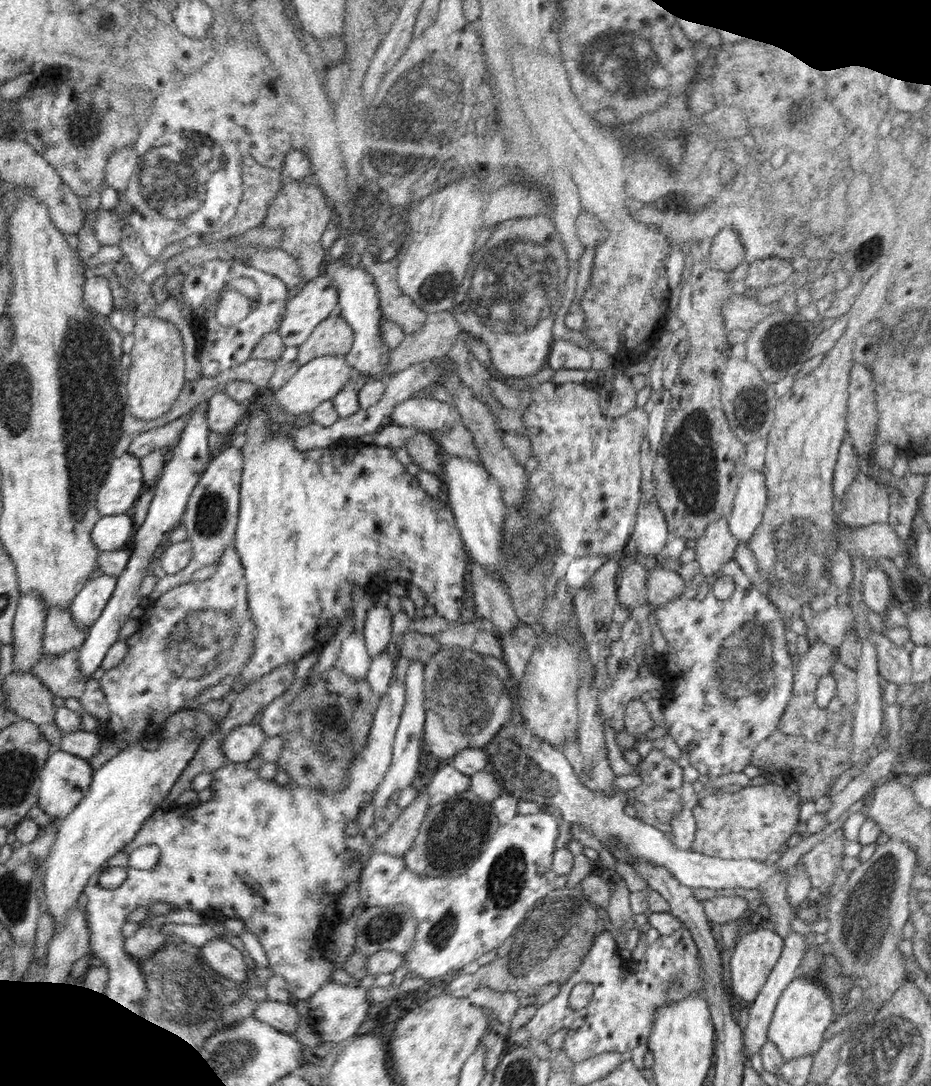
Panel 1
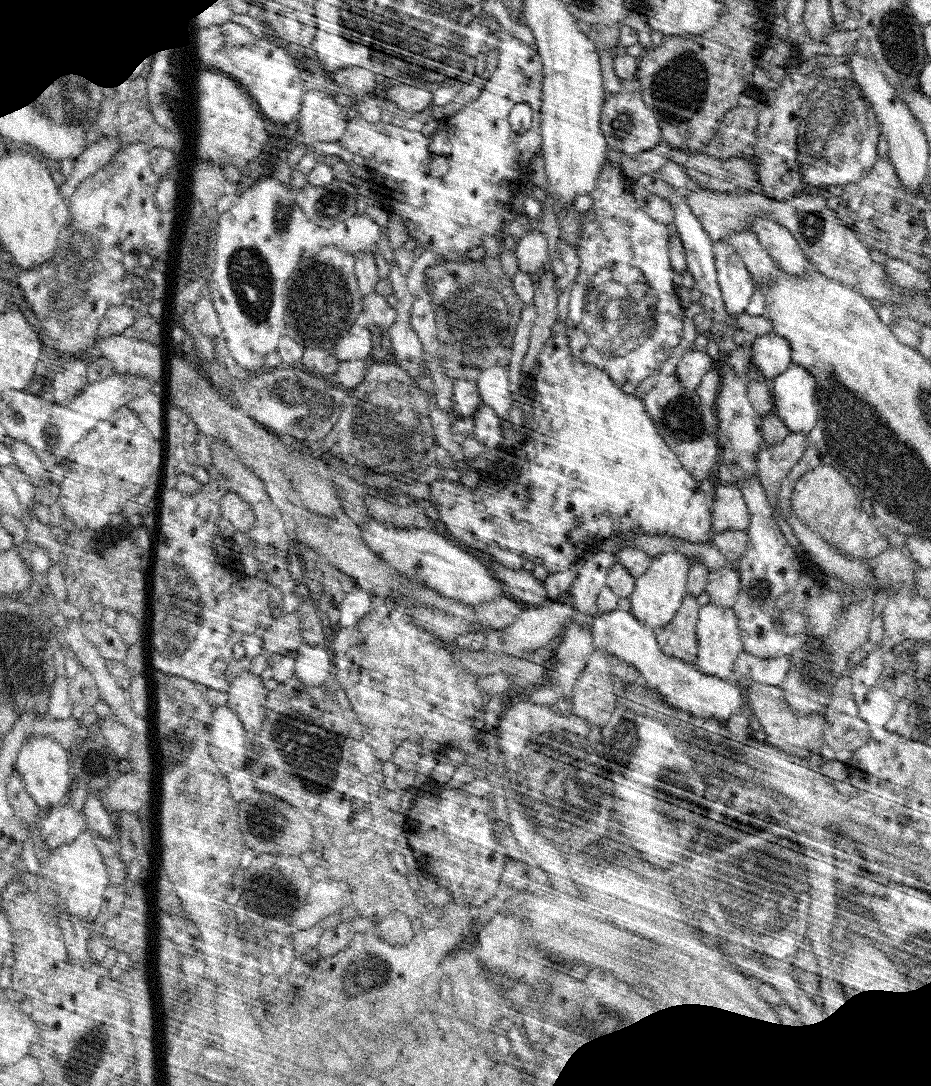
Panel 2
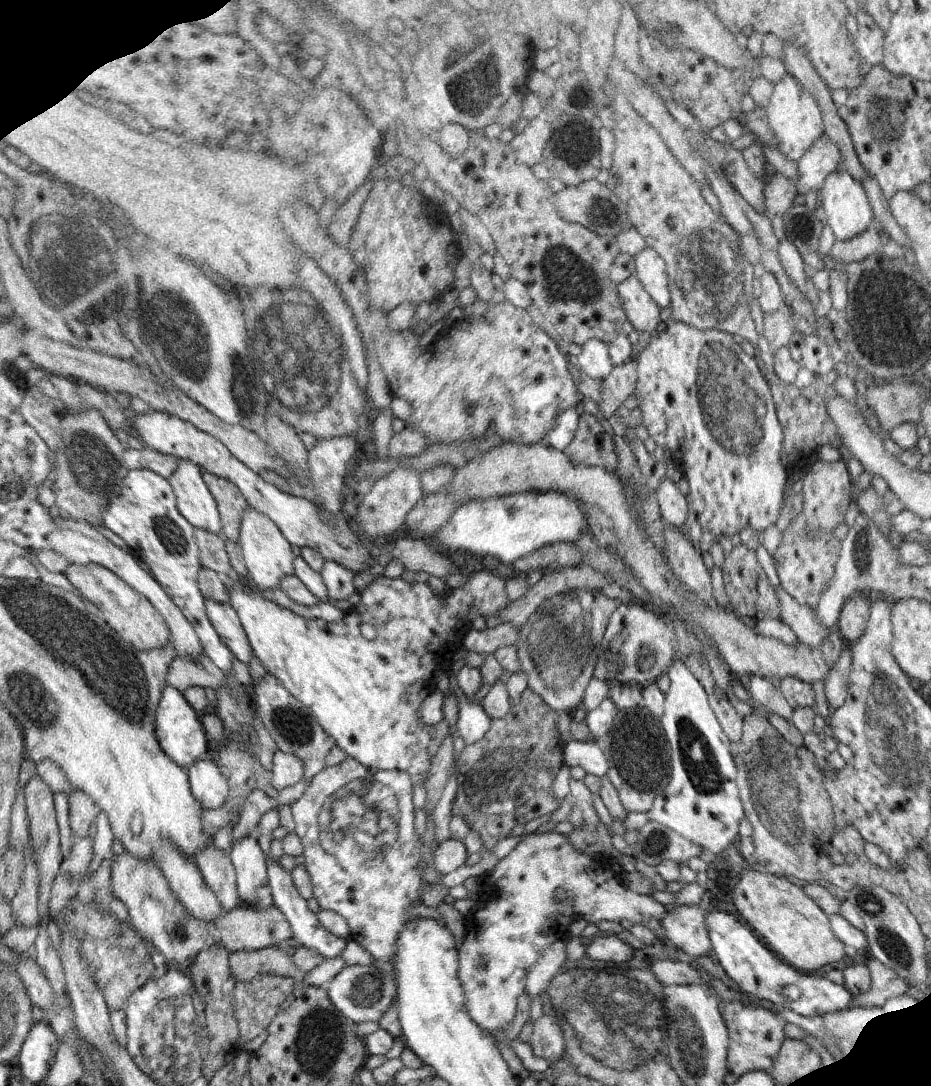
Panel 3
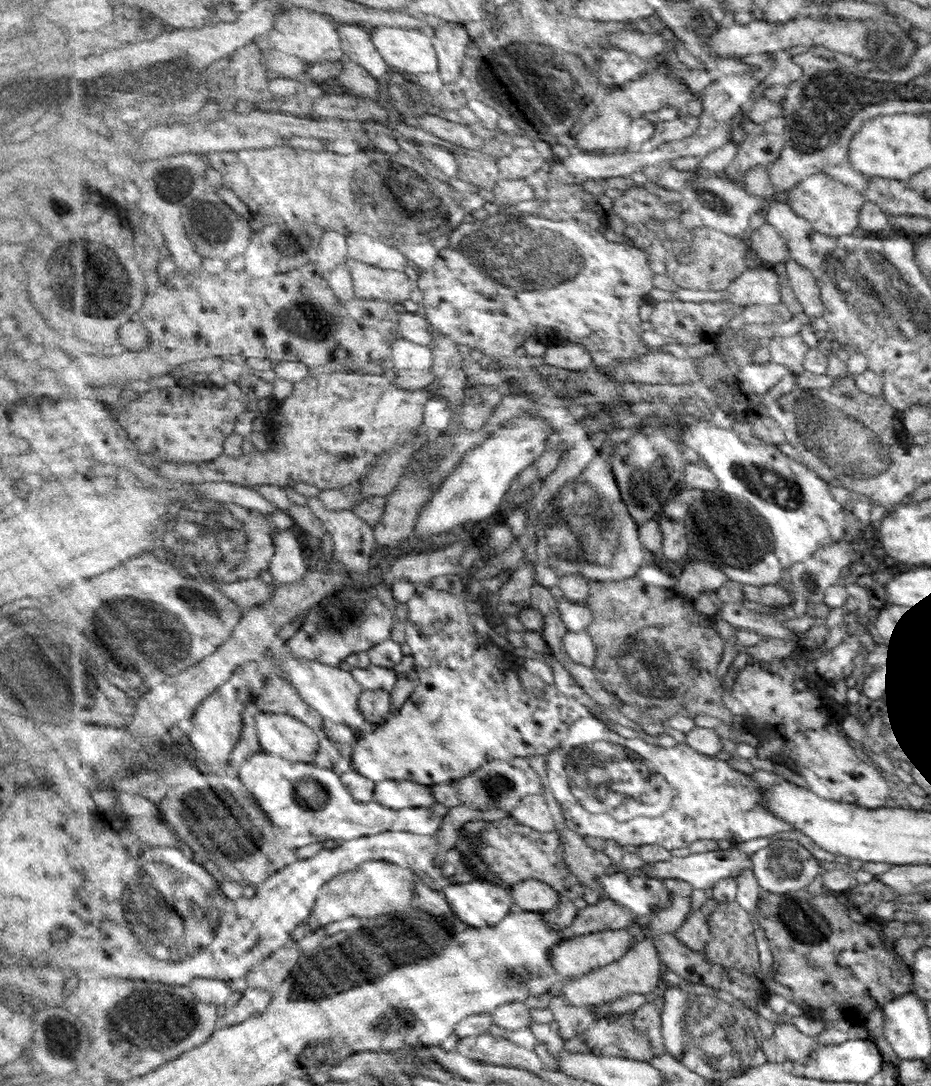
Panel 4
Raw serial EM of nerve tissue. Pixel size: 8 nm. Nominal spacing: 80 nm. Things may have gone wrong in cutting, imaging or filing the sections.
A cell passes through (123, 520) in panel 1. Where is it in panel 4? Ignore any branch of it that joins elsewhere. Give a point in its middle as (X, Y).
(536, 896)

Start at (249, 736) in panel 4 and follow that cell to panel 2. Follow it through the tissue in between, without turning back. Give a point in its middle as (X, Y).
(770, 669)

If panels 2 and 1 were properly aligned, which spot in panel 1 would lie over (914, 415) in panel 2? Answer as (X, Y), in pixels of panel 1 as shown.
(37, 411)

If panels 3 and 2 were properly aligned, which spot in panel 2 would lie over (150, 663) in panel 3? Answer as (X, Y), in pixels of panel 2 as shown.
(820, 452)

